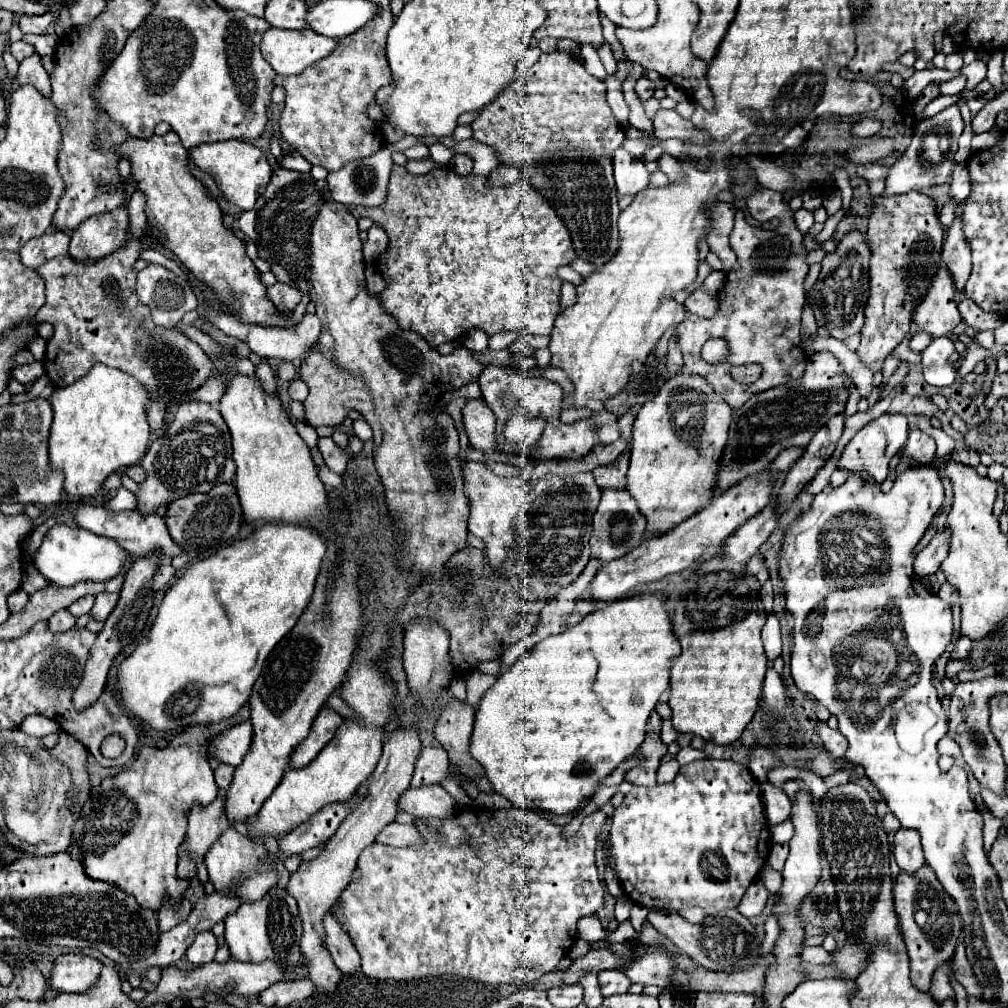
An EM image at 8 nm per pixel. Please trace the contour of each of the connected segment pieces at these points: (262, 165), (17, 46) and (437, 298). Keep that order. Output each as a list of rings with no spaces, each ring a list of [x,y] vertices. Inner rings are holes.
[[[231,139],[231,141],[207,143],[207,145],[191,149],[191,157],[193,157],[193,161],[197,163],[199,169],[203,169],[203,171],[207,171],[207,173],[211,173],[215,177],[215,181],[219,183],[219,189],[223,191],[225,199],[231,201],[233,205],[237,205],[243,211],[253,209],[257,197],[271,183],[273,167],[269,165],[267,155],[263,153],[261,147],[257,147],[257,145],[249,143],[249,141]]]
[[[17,41],[17,43],[11,43],[9,51],[13,53],[13,57],[15,57],[17,61],[23,61],[23,59],[25,59],[27,55],[31,55],[35,49],[33,49],[33,45],[29,45],[29,43],[25,43],[25,41]]]
[[[395,165],[391,171],[385,203],[381,203],[379,207],[357,207],[357,209],[351,209],[351,213],[357,219],[359,217],[371,219],[375,225],[383,227],[383,231],[389,235],[389,249],[383,255],[379,255],[379,259],[375,263],[377,269],[387,279],[385,291],[379,293],[383,309],[389,315],[397,317],[401,329],[411,329],[411,331],[419,333],[433,349],[437,349],[443,343],[459,339],[469,329],[481,329],[489,337],[495,333],[503,333],[503,331],[521,331],[521,333],[531,333],[531,335],[549,335],[551,333],[555,317],[561,311],[561,303],[559,303],[561,279],[557,277],[557,267],[567,265],[571,259],[575,259],[575,251],[571,249],[571,237],[567,237],[567,229],[563,229],[563,223],[559,221],[559,217],[555,217],[555,211],[551,209],[551,205],[547,205],[547,201],[543,201],[543,197],[539,197],[539,193],[535,193],[531,189],[529,181],[523,179],[515,185],[489,189],[487,177],[477,177],[477,175],[459,177],[449,167],[429,171],[427,175],[411,175],[405,167]]]

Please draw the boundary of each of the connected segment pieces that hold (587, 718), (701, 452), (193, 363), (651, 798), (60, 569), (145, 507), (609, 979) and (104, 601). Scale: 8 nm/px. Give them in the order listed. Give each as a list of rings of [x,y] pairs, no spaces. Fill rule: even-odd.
[[[643,593],[635,597],[617,599],[613,603],[601,605],[593,615],[587,615],[577,625],[569,627],[567,631],[559,635],[551,635],[545,641],[539,641],[533,651],[527,657],[521,657],[513,667],[505,669],[501,677],[495,681],[495,685],[481,697],[477,715],[475,715],[475,729],[473,729],[473,741],[471,741],[471,755],[485,767],[487,779],[491,781],[493,789],[513,801],[521,809],[545,809],[557,815],[565,815],[575,811],[587,797],[603,783],[603,779],[619,767],[621,761],[625,761],[629,755],[633,755],[641,743],[647,739],[647,721],[651,711],[655,709],[661,693],[669,687],[669,663],[681,653],[681,643],[677,633],[673,631],[673,621],[667,611],[667,603],[671,599],[663,593]]]
[[[687,373],[667,379],[657,395],[639,409],[629,451],[627,491],[633,493],[639,511],[647,515],[649,535],[665,533],[709,503],[707,489],[711,489],[719,453],[727,443],[731,415],[733,409],[715,397],[703,377]]]
[[[135,191],[127,203],[127,209],[129,209],[131,233],[133,233],[131,245],[127,245],[127,249],[119,249],[119,253],[113,253],[111,257],[103,257],[95,263],[79,263],[69,257],[55,257],[35,269],[37,273],[43,273],[43,279],[47,285],[47,291],[45,291],[47,303],[43,305],[43,309],[39,309],[37,321],[39,323],[49,321],[55,327],[53,337],[47,341],[47,353],[45,353],[43,365],[45,365],[45,373],[51,377],[51,381],[57,387],[71,385],[73,381],[83,377],[95,361],[105,363],[109,367],[117,367],[117,369],[137,377],[139,383],[143,383],[151,389],[151,405],[147,411],[149,425],[151,425],[151,429],[161,429],[167,423],[169,409],[183,403],[191,391],[195,391],[203,381],[207,381],[213,365],[211,365],[209,357],[205,355],[205,351],[195,341],[185,337],[181,331],[175,331],[175,329],[167,331],[167,329],[155,325],[151,321],[151,313],[149,313],[147,305],[139,303],[139,299],[135,295],[133,263],[137,261],[137,257],[143,249],[139,245],[139,237],[147,225],[145,195],[141,191]]]
[[[699,759],[693,761],[685,767],[679,769],[677,777],[667,783],[667,785],[655,785],[655,787],[633,787],[623,803],[615,809],[613,817],[611,817],[611,833],[609,833],[609,847],[607,847],[607,857],[611,861],[611,869],[617,875],[623,893],[641,907],[647,909],[663,909],[663,911],[681,911],[687,907],[703,907],[707,911],[707,915],[717,915],[723,909],[729,907],[739,907],[747,887],[757,879],[767,853],[769,853],[769,825],[765,819],[765,811],[763,811],[763,803],[761,803],[761,785],[759,781],[755,781],[755,777],[751,775],[751,771],[735,761],[725,761],[725,759]]]
[[[61,523],[53,525],[37,555],[35,555],[35,567],[43,571],[43,575],[53,583],[53,585],[75,585],[81,581],[109,581],[121,573],[125,573],[131,567],[133,559],[125,547],[121,547],[117,541],[95,535],[87,529],[71,529]]]
[[[183,403],[177,409],[173,423],[161,437],[151,443],[145,457],[141,459],[141,467],[145,469],[147,479],[139,483],[135,493],[135,511],[145,517],[189,493],[205,493],[219,483],[231,483],[235,477],[235,463],[231,453],[231,435],[221,413],[209,403]]]
[[[621,969],[601,971],[597,977],[599,977],[603,997],[611,997],[611,995],[617,995],[617,993],[627,993],[627,989],[631,987],[629,977]]]
[[[101,593],[95,597],[95,605],[91,609],[91,619],[95,621],[105,621],[109,617],[109,613],[113,611],[113,607],[119,601],[119,593]]]

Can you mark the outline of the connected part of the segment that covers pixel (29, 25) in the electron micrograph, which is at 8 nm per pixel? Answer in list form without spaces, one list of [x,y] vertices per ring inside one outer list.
[[[45,13],[45,15],[37,15],[37,17],[27,17],[21,15],[19,17],[19,27],[23,33],[45,33],[49,29],[49,25],[55,23],[55,15],[53,13]]]

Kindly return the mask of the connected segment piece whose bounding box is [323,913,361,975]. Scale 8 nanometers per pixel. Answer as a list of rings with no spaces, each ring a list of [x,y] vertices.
[[[327,913],[323,923],[325,923],[325,931],[327,931],[327,947],[331,951],[331,957],[335,959],[335,965],[345,975],[357,973],[361,969],[361,957],[359,957],[355,945],[351,943],[351,939],[347,937],[347,933],[343,933],[343,929],[339,929],[339,923],[335,921],[333,913]]]

